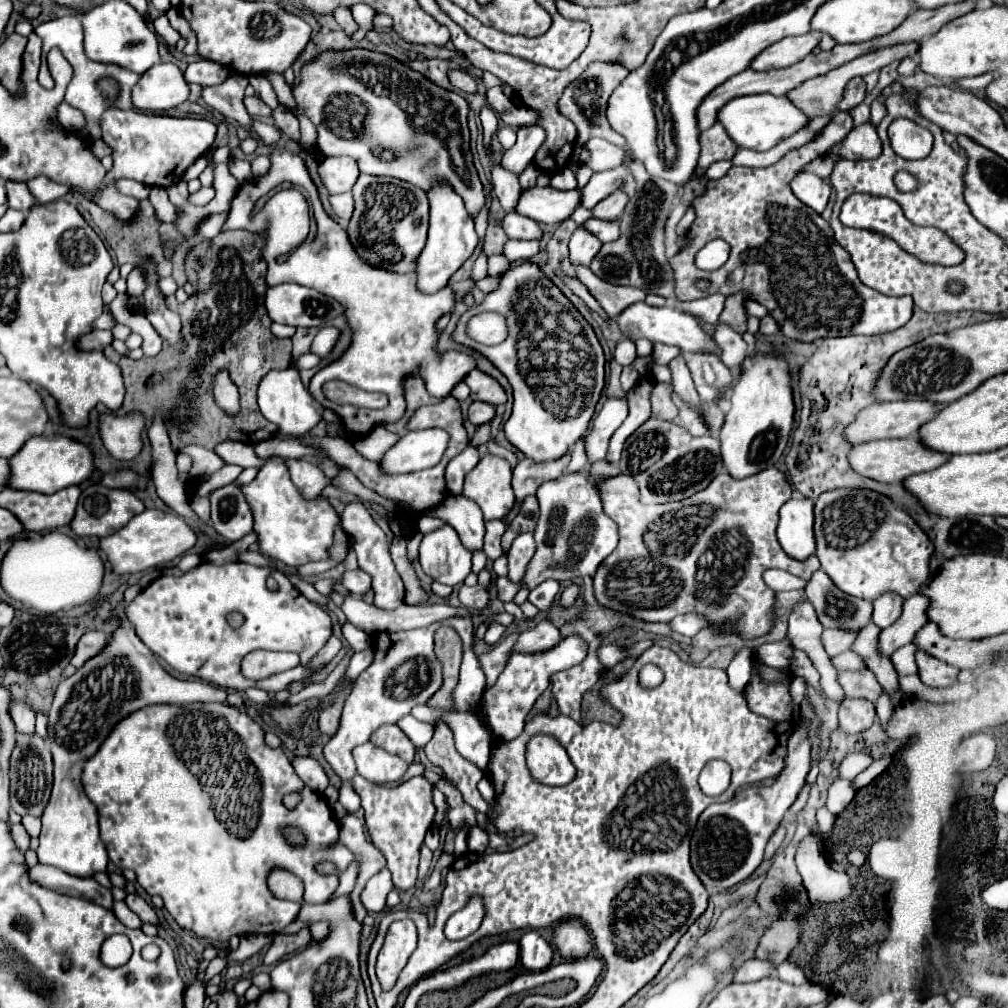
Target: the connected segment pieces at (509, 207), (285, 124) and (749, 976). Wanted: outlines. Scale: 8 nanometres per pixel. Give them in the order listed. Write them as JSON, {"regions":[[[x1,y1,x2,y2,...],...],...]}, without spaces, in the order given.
{"regions":[[[497,165,493,169,493,191,495,191,501,207,505,209,505,213,515,211,519,195,521,195,521,185,519,185,517,175,511,175,501,165]],[[279,105,279,107,273,111,273,119,275,119,275,125,277,125,285,135,289,135,293,141,299,141,299,139,301,139,299,123,297,123,295,115,293,115,287,107]],[[751,959,747,963,743,963,737,971,735,971,735,981,737,983,747,983,747,981,759,981,763,977,771,977,775,973,775,965,771,961,763,961,763,959]]]}

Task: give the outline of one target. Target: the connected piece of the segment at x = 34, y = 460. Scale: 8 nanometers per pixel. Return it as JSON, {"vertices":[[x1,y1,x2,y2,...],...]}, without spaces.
{"vertices":[[53,433,29,439,13,455,13,459,9,459,9,467,11,467,9,483,7,483,9,487,23,489,23,491,37,491,37,493,55,493,69,485,79,485,87,481,95,471,93,453,87,445]]}

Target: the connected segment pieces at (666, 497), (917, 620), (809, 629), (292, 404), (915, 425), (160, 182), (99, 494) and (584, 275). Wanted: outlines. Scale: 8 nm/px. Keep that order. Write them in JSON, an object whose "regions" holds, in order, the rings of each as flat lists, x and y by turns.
{"regions":[[[651,417,645,421,627,441,619,459,619,469,625,475,635,477,641,489,643,503,669,503,681,501,701,489,705,489,719,473,723,473,723,461,719,451,719,439,713,435,693,437,685,427,673,421]],[[915,593,909,599,905,599,903,615,891,627,885,627,879,635,879,649,887,657,891,657,891,653,897,647,907,645,915,639,915,631,919,631,929,621,927,607,929,599,923,593]],[[797,601,791,609,791,615,789,615,789,629,793,631,793,635,789,635,789,641,803,649,813,667,821,673,821,687,823,691,831,697,831,699,845,699,845,693,843,689,839,687,839,681,837,681,837,671,829,659,829,655,825,653,823,649,823,643,821,643,821,633,823,633,823,625,819,623,817,615,815,615,815,609,811,607,809,601]],[[291,367,285,371,271,371,269,375,263,377,263,381,259,385,259,409,267,421,271,421,279,427,281,435,297,437,297,439,303,439,323,419,321,417,323,405,309,395,305,385,301,383,299,371,295,371]],[[907,401,907,403,873,403,865,407,857,419,847,427,847,439,851,443,865,443,873,439,893,439,893,437,913,437,917,431,929,423,941,407,935,407,935,403,919,403,919,401]],[[115,107,107,109,99,123,103,141,113,149,113,169,107,173,103,187,95,191,93,201,121,223,131,223,137,217,139,199,121,195,115,187,115,179,133,179,149,187,171,187,171,183,179,183,187,167,213,145,217,133,217,127,205,119,177,119,135,109,121,111]],[[91,485,81,493,81,499,79,499,77,513,75,513,75,519,71,523,71,529,79,537,91,537,91,535,107,537,107,535,119,531,121,527,125,527,131,517,135,517,135,515,139,515,143,511,145,511,143,501,137,499,131,491,107,489,107,487,101,487,101,485]],[[581,267,577,269,577,277,581,279,581,283,589,289,589,293,599,301,599,305,607,311,609,317,619,317,629,305,637,303,637,301,643,301,645,299,645,291,637,289,637,287,613,285,607,283,603,279,599,279,597,275,587,269,587,267]]]}

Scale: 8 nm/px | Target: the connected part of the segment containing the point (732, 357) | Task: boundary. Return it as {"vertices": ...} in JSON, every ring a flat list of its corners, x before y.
{"vertices":[[717,323,715,325,715,333,713,333,715,341,719,343,719,347,723,349,723,355,721,355,721,361,737,375,739,369,741,369,741,363,747,359,747,343,743,341,743,337,733,331,729,325,725,323]]}

